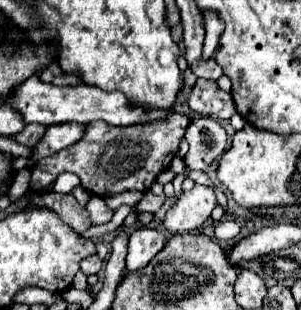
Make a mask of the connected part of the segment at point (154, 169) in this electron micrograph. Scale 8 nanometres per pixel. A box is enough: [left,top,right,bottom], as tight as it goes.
[30,111,190,195]

